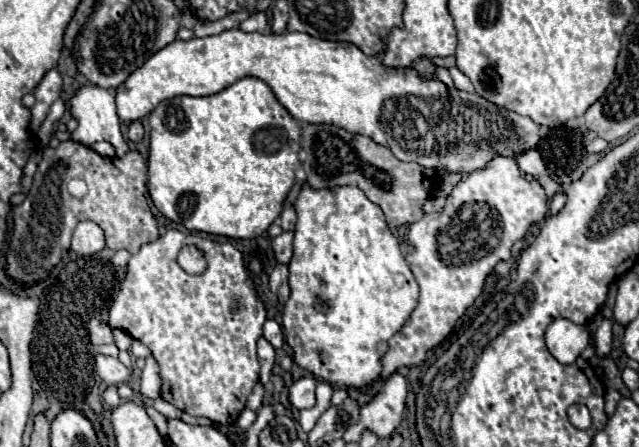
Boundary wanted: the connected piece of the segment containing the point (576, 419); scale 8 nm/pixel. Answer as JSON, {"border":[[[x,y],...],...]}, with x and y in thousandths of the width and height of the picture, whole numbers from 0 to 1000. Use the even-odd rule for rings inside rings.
{"border":[[[895,906],[887,917],[892,944],[905,960],[917,962],[925,953],[925,931],[914,906]]]}

